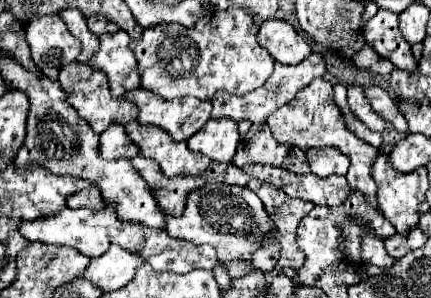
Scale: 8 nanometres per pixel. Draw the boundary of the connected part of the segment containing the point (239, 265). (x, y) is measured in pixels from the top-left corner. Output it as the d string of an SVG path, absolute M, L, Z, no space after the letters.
M230 260L230 262L224 262L222 264L228 272L228 276L234 280L238 276L246 276L246 272L252 272L254 270L254 264L252 262L242 262L242 260Z

